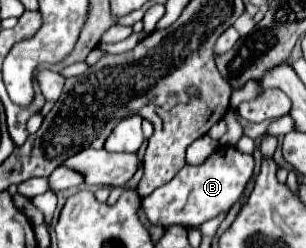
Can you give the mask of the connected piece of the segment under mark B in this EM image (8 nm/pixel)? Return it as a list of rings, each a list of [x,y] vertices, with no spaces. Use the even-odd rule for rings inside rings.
[[[219,146],[201,166],[181,168],[171,182],[143,198],[143,212],[149,222],[157,226],[181,224],[187,228],[197,228],[209,218],[227,212],[241,198],[245,184],[253,174],[253,166],[255,162],[251,154],[243,154],[233,146]]]

